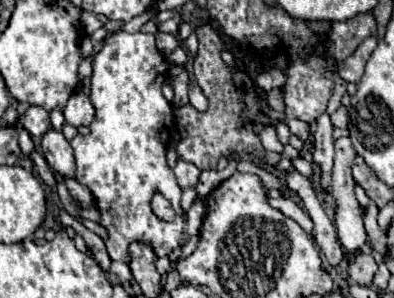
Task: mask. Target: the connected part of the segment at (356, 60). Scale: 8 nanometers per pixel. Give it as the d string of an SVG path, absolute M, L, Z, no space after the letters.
M376 36L366 38L366 40L358 46L358 50L340 64L340 78L342 78L344 82L358 82L358 80L362 78L364 66L366 66L366 62L368 62L370 54L374 52L376 44L378 44L378 38L376 38Z

